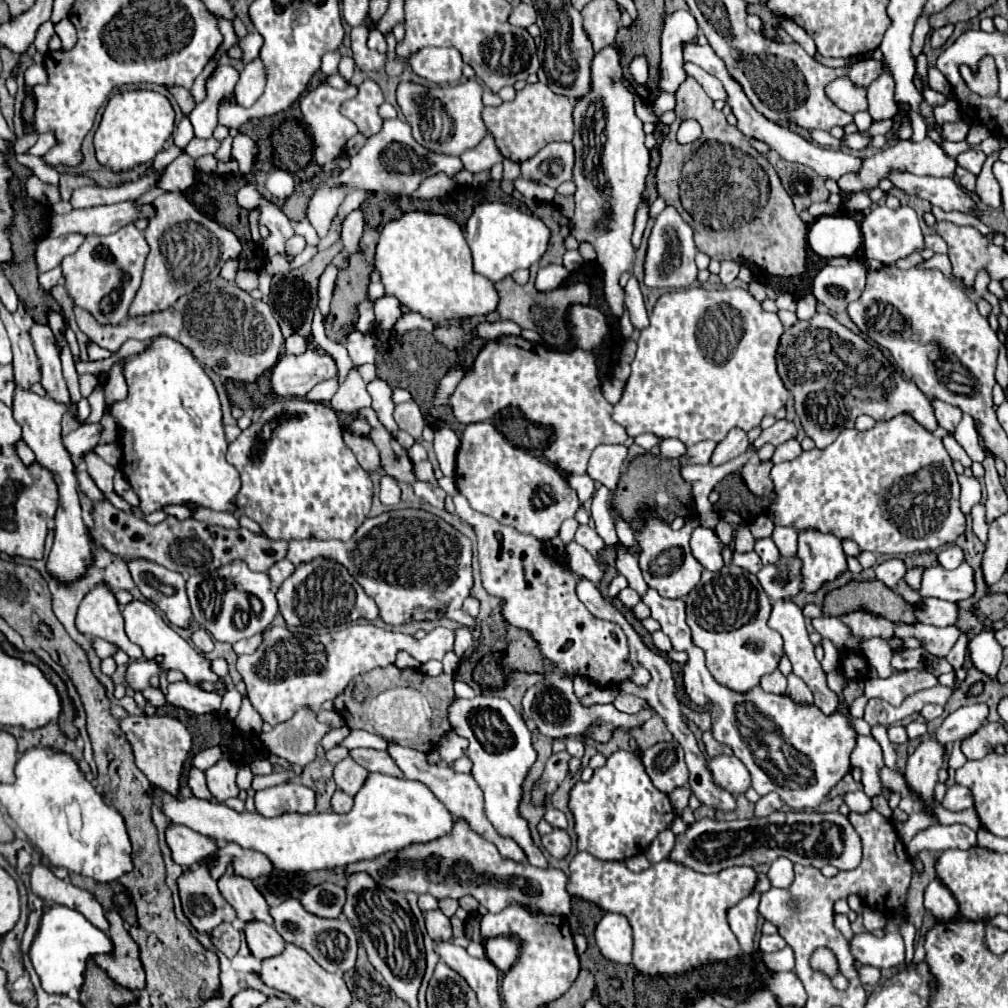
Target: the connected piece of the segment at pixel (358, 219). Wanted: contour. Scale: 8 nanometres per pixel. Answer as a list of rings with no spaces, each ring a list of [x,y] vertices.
[[[360,209],[352,211],[344,223],[342,223],[342,241],[344,241],[344,247],[342,251],[334,257],[334,263],[340,267],[340,269],[346,269],[348,267],[348,257],[352,257],[354,253],[360,251],[360,237],[362,237],[362,231],[364,231],[364,215]]]

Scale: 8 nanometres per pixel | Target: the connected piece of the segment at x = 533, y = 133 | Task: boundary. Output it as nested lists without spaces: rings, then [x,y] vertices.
[[[544,83],[526,85],[516,93],[512,103],[502,103],[500,107],[486,107],[482,119],[488,131],[494,135],[500,153],[512,161],[526,161],[534,157],[544,145],[554,141],[572,141],[574,121],[572,121],[574,103],[568,97],[552,93]]]

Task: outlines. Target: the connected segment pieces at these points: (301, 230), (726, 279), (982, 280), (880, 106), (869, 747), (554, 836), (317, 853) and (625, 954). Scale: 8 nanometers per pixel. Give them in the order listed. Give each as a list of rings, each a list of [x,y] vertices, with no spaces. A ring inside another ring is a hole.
[[[302,219],[302,221],[296,223],[294,227],[296,227],[296,233],[302,235],[302,237],[308,241],[308,245],[318,245],[320,239],[318,239],[318,235],[316,235],[316,231],[312,229],[312,225],[310,225],[308,219]]]
[[[724,261],[722,269],[720,269],[720,281],[724,285],[730,285],[738,277],[738,271],[740,271],[740,263],[736,263],[736,261]]]
[[[980,269],[980,273],[976,275],[976,281],[974,281],[974,289],[976,289],[976,295],[978,297],[984,297],[984,299],[988,299],[990,303],[992,303],[992,307],[994,307],[994,315],[1000,315],[1000,305],[998,305],[998,299],[992,295],[992,293],[988,293],[988,283],[990,283],[990,277],[988,277],[988,273],[984,273],[984,269]]]
[[[880,49],[870,53],[870,57],[882,63],[882,73],[880,73],[880,77],[876,77],[876,81],[872,81],[872,85],[868,85],[868,103],[870,103],[868,113],[872,115],[874,121],[892,119],[892,117],[896,117],[892,73],[888,73],[888,67],[884,65],[884,55],[880,53]]]
[[[858,735],[856,747],[852,751],[852,767],[862,769],[862,785],[864,785],[864,793],[868,797],[882,793],[880,777],[878,777],[880,767],[884,767],[882,747],[872,735],[868,735],[868,737]]]
[[[554,829],[552,833],[542,837],[542,845],[554,859],[564,859],[570,851],[570,837],[562,829]]]
[[[370,773],[366,785],[358,791],[350,813],[284,813],[280,817],[264,817],[260,813],[236,813],[224,803],[210,803],[198,797],[176,799],[158,791],[162,809],[172,823],[186,825],[196,833],[216,841],[234,841],[244,849],[264,853],[280,871],[314,871],[346,867],[356,861],[376,859],[380,853],[404,849],[412,843],[428,843],[452,831],[452,813],[432,795],[432,791],[410,779],[398,779],[382,773]]]
[[[606,913],[596,925],[594,937],[606,959],[622,965],[632,963],[632,929],[624,915]]]

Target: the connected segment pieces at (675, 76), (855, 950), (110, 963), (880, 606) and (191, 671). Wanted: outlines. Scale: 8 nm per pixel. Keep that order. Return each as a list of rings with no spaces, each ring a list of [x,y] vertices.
[[[676,11],[666,15],[662,31],[662,65],[660,65],[660,91],[674,93],[682,81],[686,81],[684,71],[684,45],[698,37],[698,23],[690,11]]]
[[[896,923],[884,925],[884,935],[876,937],[872,933],[854,935],[850,941],[850,951],[856,961],[864,965],[872,965],[878,969],[902,967],[904,959],[904,939],[900,935],[900,927]]]
[[[110,911],[110,939],[114,943],[112,955],[96,955],[94,961],[122,987],[130,991],[140,991],[146,987],[146,973],[140,961],[140,947],[132,941],[128,929],[124,927],[122,917],[116,911]]]
[[[880,581],[850,583],[848,587],[836,589],[826,595],[822,609],[830,617],[842,617],[854,611],[868,611],[892,623],[916,623],[916,617],[906,601]]]
[[[132,601],[122,609],[122,615],[126,621],[126,635],[130,637],[130,641],[134,641],[136,645],[142,647],[146,659],[162,657],[164,671],[178,669],[188,677],[190,683],[196,683],[196,681],[215,682],[218,679],[218,675],[210,671],[210,661],[198,649],[194,649],[192,643],[184,641],[176,631],[172,631],[172,627],[164,623],[162,615],[158,615],[158,611],[150,603]]]

